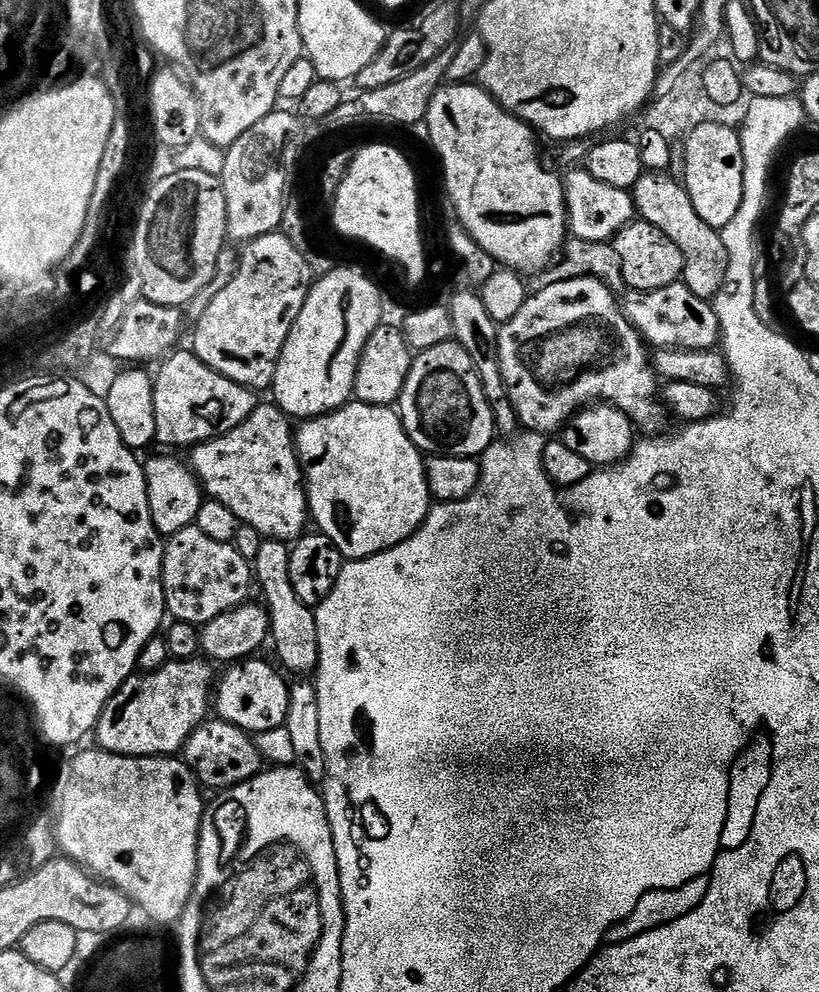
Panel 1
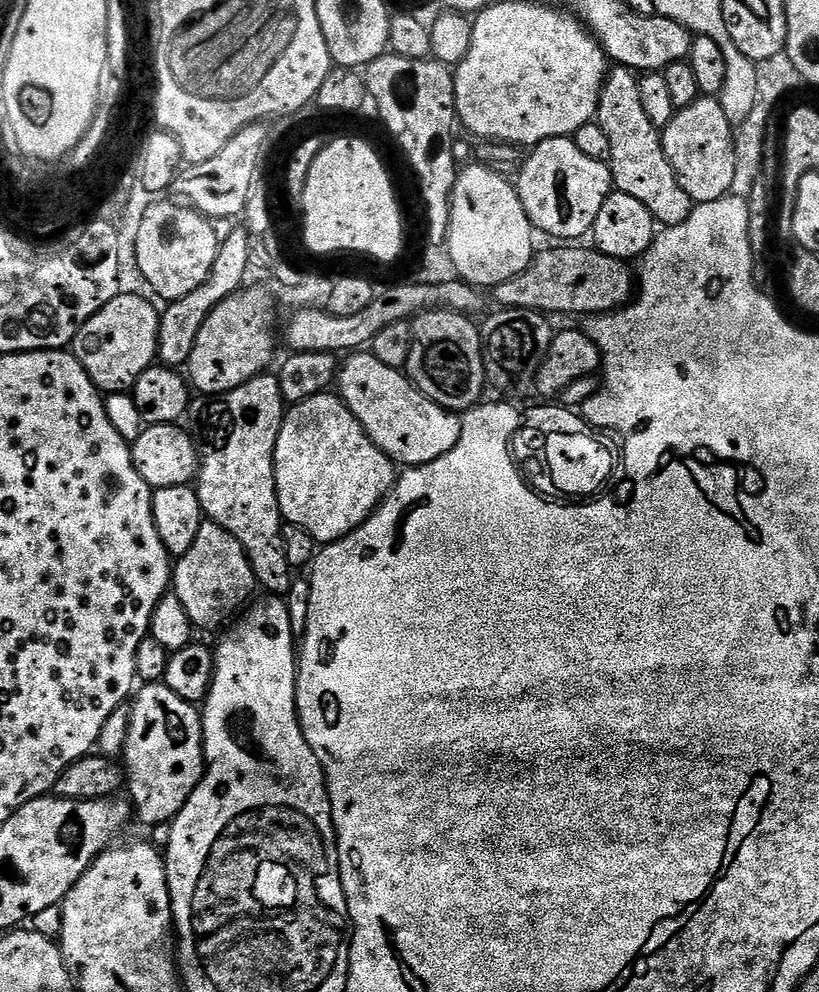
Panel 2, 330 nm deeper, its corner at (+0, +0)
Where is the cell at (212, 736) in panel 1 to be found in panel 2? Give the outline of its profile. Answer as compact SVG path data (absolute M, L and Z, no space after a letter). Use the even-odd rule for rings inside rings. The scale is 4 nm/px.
M162 682L143 685L131 706L130 734L122 757L126 792L132 795L131 807L142 823L167 825L204 779L204 722L197 705L178 698Z

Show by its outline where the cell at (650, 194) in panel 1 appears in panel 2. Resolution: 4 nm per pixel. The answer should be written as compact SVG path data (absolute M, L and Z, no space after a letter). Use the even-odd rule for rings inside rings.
M616 66L609 71L595 119L602 130L606 130L606 138L610 138L610 158L607 163L612 169L615 191L630 194L630 198L638 198L638 202L650 210L657 225L673 228L686 222L692 213L694 201L690 194L686 194L686 190L682 190L674 174L674 166L670 166L666 158L661 129L650 122L642 106L640 81L631 68Z

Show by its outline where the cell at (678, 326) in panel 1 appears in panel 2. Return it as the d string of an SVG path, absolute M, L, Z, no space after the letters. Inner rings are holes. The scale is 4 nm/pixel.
M555 246L537 251L532 265L522 274L502 282L494 289L501 309L528 308L532 312L615 312L627 305L634 296L634 272L623 260L615 260L596 251L595 247Z

